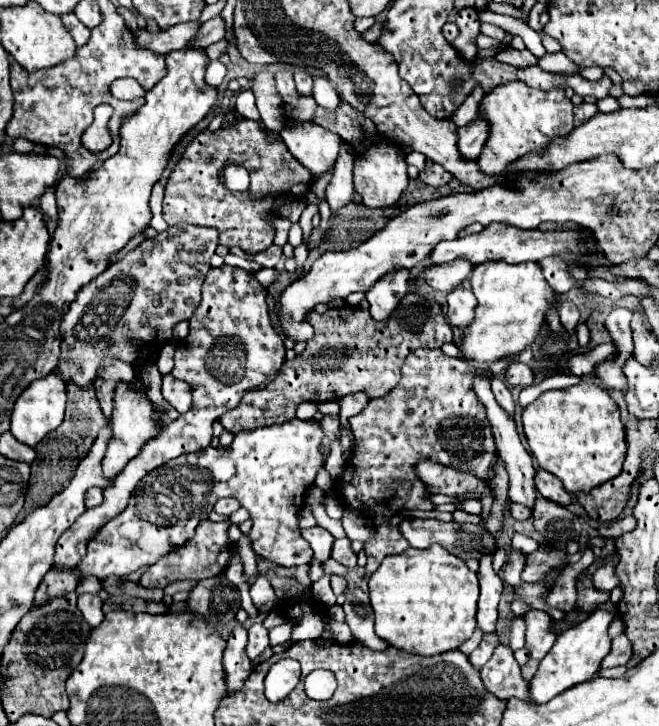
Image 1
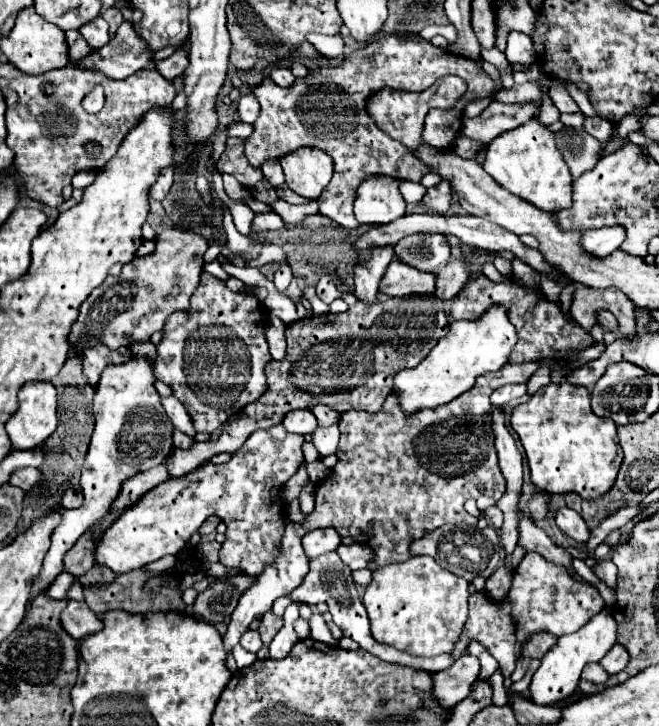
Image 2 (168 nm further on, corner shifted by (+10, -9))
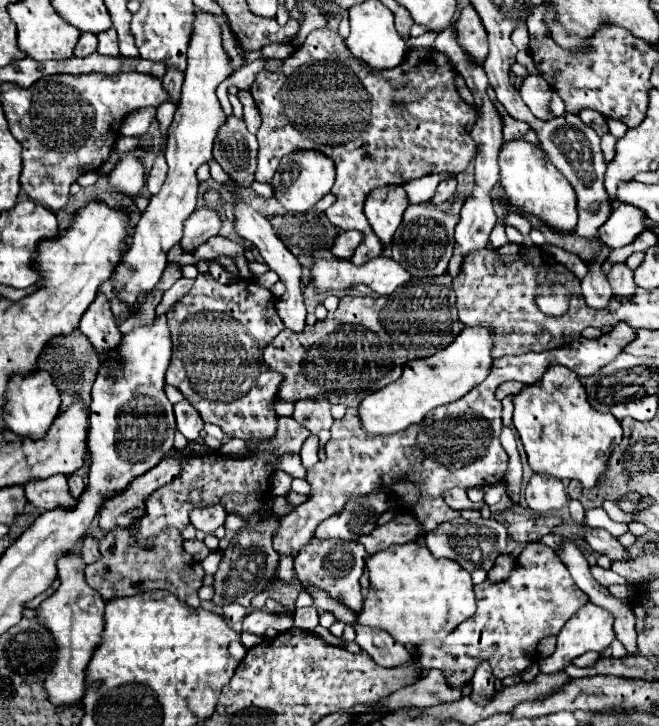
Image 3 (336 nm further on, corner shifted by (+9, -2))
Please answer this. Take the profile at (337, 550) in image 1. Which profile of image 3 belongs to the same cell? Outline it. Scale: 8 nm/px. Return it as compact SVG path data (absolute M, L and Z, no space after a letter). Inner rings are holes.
M399 512L395 520L391 520L389 524L377 528L373 534L361 536L357 542L363 544L367 548L367 554L373 556L379 550L385 550L393 544L407 544L413 542L421 532L419 524L415 522L415 518L409 512Z

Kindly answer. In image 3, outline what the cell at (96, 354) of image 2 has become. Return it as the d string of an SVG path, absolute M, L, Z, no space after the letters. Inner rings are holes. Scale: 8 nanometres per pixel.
M103 290L95 298L95 304L91 304L91 308L87 308L87 312L83 314L79 330L89 338L99 356L117 348L117 344L121 342L123 334L117 328L117 322L109 310L107 296Z

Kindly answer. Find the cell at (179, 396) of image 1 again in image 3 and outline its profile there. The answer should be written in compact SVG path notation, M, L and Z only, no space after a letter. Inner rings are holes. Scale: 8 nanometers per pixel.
M181 400L175 404L175 420L177 420L177 430L187 440L197 440L201 436L203 420L201 420L199 412L187 400Z

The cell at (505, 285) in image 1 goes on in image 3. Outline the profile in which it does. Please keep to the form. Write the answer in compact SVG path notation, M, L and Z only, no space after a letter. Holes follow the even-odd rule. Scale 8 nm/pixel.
M465 326L455 342L451 342L447 348L435 352L429 358L405 364L403 374L395 382L365 396L365 400L361 402L359 416L363 420L363 428L369 434L401 432L407 426L423 420L437 406L463 398L471 388L479 386L487 378L487 372L491 372L493 338L495 332L491 332L491 328Z

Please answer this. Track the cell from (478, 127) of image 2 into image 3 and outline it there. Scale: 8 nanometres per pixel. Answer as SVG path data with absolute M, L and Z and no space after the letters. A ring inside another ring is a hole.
M527 76L521 84L521 97L535 118L539 120L553 120L553 112L549 110L551 102L551 86L541 76Z

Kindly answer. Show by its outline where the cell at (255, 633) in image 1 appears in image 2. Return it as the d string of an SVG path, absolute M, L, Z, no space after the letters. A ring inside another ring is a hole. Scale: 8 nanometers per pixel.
M246 631L240 639L240 645L246 649L246 651L252 651L252 653L258 653L260 647L262 647L262 641L260 641L260 633L258 631Z

